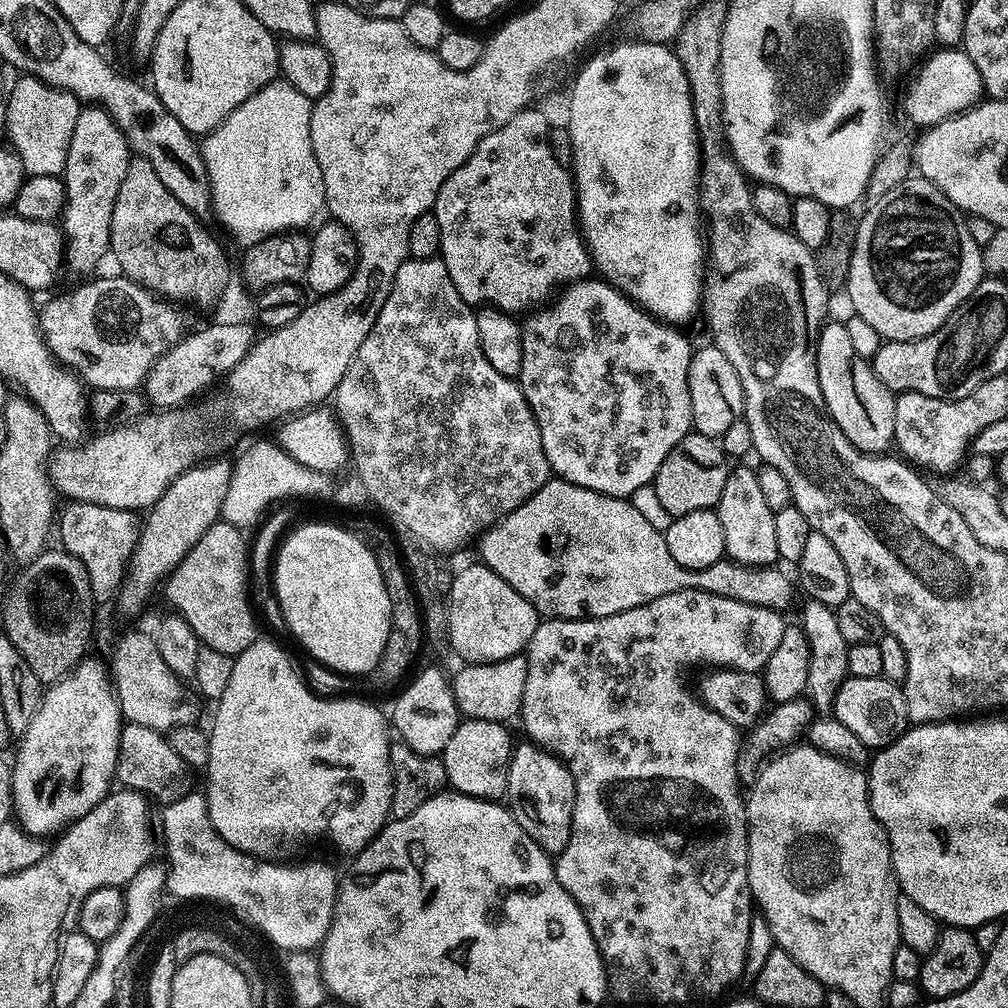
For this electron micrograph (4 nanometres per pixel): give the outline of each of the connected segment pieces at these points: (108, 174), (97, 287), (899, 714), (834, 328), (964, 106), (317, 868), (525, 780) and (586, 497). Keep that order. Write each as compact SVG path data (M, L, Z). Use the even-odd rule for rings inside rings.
M88 106L74 122L74 135L66 154L62 173L64 211L62 231L66 239L66 262L74 268L92 268L110 252L110 218L114 214L114 198L118 186L126 178L130 149L118 126L99 106Z
M123 274L115 275L108 276L105 280L80 284L73 292L64 292L61 296L54 297L38 312L40 331L44 333L44 343L52 351L52 355L92 390L139 389L148 377L150 366L164 353L165 348L171 348L182 336L176 312L172 309L175 307L169 301L149 292L140 284L135 284Z
M849 676L842 682L832 707L834 718L847 726L851 732L858 734L870 750L879 750L890 746L910 727L904 689L895 680L884 676L874 678L854 678Z
M843 322L825 323L816 339L816 369L822 398L834 422L865 454L884 454L894 444L894 406L896 396L874 374L871 363L854 354Z
M963 50L933 51L919 65L915 76L916 81L908 92L908 116L914 123L924 124L923 126L941 124L944 120L957 116L959 112L967 112L981 103L985 95L978 66L970 62L970 58Z
M193 790L186 798L178 798L178 802L167 805L164 811L164 836L162 832L162 848L168 851L168 860L166 859L166 871L168 873L168 883L166 885L169 893L173 892L176 896L181 896L184 900L198 901L203 895L219 896L219 898L232 901L236 908L241 909L243 913L247 913L261 928L267 928L269 935L273 936L273 940L280 941L280 944L291 945L296 952L304 950L304 948L315 949L319 945L323 945L324 936L330 930L330 922L332 915L336 909L336 890L338 887L338 872L331 868L328 864L298 864L294 862L273 862L271 860L262 860L254 856L247 856L244 852L238 851L234 846L230 846L218 834L218 830L214 830L214 826L208 817L208 801L203 795L199 796L199 791Z
M531 742L517 743L512 749L508 767L508 791L506 807L512 817L538 842L543 852L558 854L570 842L574 818L574 778L559 758Z
M549 478L530 499L522 502L522 506L518 506L513 512L509 512L507 516L493 524L479 537L479 544L479 559L483 564L490 570L494 570L494 574L498 574L498 578L502 578L502 582L514 586L514 590L518 590L518 594L522 594L522 598L526 598L526 602L530 602L530 606L534 606L537 614L554 620L586 620L594 616L618 614L622 610L634 610L634 606L654 602L654 598L662 598L662 594L674 594L674 590L686 590L687 588L697 588L706 593L718 594L719 597L734 598L735 601L746 602L748 605L758 605L766 609L786 612L786 609L794 602L794 590L796 591L793 579L791 582L789 576L778 570L779 567L776 566L740 564L727 558L719 560L712 566L704 567L702 570L690 570L686 566L678 566L678 562L674 562L674 557L670 554L670 546L666 546L664 533L654 526L650 526L650 522L646 522L646 518L642 518L642 514L638 514L638 510L634 510L631 499L607 496L601 492L586 490L582 486L574 486L559 478Z

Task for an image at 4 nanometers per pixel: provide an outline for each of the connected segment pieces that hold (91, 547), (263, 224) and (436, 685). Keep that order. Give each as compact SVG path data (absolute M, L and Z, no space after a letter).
M65 503L64 513L59 513L60 540L63 551L86 566L86 574L90 578L92 599L97 605L104 606L107 600L115 601L124 582L124 573L128 571L128 563L136 549L140 537L142 520L136 512L118 510L110 506L97 504Z
M277 78L268 84L262 90L258 90L250 98L246 98L246 102L242 102L242 106L238 106L221 122L213 131L207 133L202 140L202 157L204 166L208 171L208 189L212 192L212 200L210 203L211 211L216 212L216 220L240 243L241 249L254 246L258 242L262 242L271 236L278 236L285 232L293 230L304 230L304 227L315 218L324 208L324 183L322 182L322 170L318 170L318 158L314 158L314 150L310 142L310 114L312 113L313 101L306 98L306 94L302 94L298 90L294 90L294 86L285 84L283 79Z
M428 668L425 672L414 676L403 685L403 688L405 687L404 693L397 698L396 705L392 708L392 716L390 712L390 724L395 735L397 732L400 735L397 737L403 744L410 746L410 750L423 756L435 756L443 753L446 742L450 742L450 738L457 726L460 725L462 717L456 709L447 675L444 677L438 669Z

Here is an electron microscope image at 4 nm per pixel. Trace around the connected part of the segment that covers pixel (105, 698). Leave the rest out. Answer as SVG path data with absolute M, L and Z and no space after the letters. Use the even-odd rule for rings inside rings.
M85 658L45 691L30 726L19 737L20 750L11 761L12 806L15 819L30 836L45 838L90 814L113 791L122 717L109 669L100 660Z

